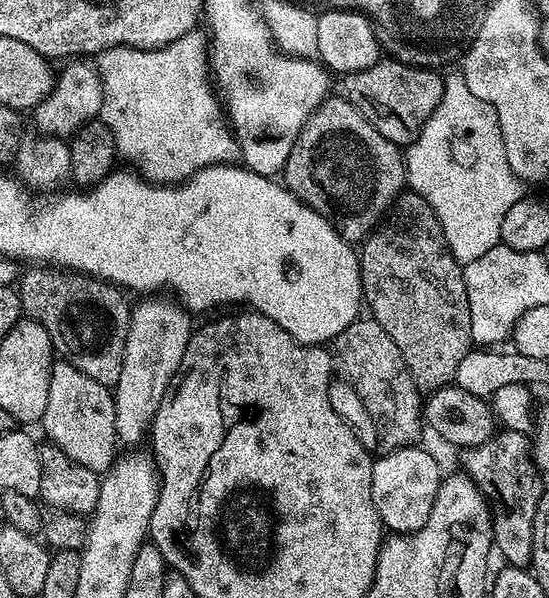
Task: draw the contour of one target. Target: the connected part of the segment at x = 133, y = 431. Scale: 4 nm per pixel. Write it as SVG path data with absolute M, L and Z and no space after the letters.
M158 295L151 297L154 297L151 301L142 301L133 306L120 379L112 389L116 431L119 442L124 445L145 436L160 407L160 399L164 399L180 367L180 359L184 359L192 332L191 314L177 300L161 301Z

